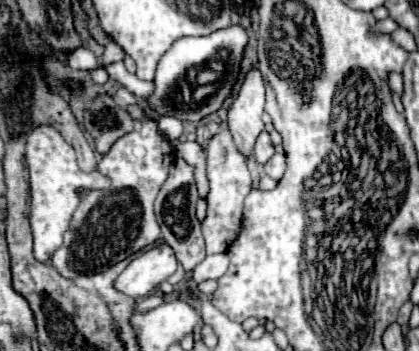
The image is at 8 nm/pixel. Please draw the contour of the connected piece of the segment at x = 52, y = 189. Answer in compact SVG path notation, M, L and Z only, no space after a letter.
M40 125L30 133L26 141L26 163L30 169L30 187L32 187L30 225L34 233L34 255L38 261L50 261L50 257L62 245L72 213L80 203L78 189L80 187L106 189L110 181L98 171L90 171L90 173L80 171L74 149L50 125Z

